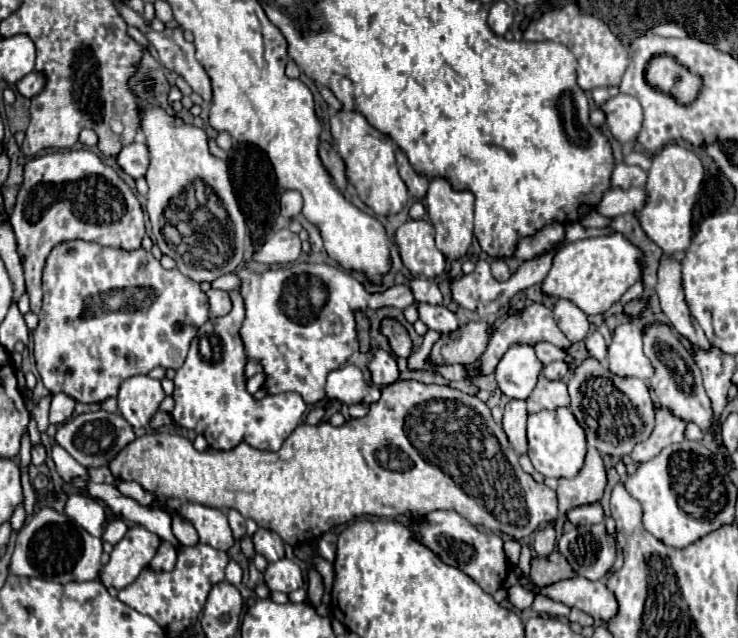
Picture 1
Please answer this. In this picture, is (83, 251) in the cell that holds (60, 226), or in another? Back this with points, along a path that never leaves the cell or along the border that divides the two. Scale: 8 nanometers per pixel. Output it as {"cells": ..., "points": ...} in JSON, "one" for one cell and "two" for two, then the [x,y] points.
{"cells":"two","points":[[44,267],[52,248],[58,244],[66,243],[68,240],[85,240],[86,242],[101,244],[102,246],[123,249]]}

